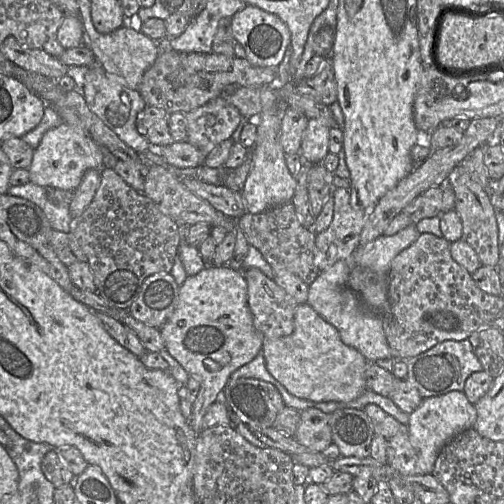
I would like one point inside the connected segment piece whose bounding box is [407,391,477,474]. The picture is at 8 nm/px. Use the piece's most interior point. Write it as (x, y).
(438, 419)

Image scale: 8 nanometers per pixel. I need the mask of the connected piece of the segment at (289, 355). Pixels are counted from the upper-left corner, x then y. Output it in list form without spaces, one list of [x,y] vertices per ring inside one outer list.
[[[308,303],[299,304],[294,314],[294,330],[285,337],[264,338],[262,352],[270,374],[289,393],[314,402],[349,402],[366,390],[368,360],[344,344],[338,330]]]

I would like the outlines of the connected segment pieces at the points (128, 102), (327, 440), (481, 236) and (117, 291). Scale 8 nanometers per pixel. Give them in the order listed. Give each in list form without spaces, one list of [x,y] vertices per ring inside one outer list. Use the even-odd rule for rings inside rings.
[[[99,64],[88,66],[85,84],[82,89],[88,107],[95,113],[124,143],[141,155],[146,154],[150,142],[136,127],[137,114],[145,107],[145,101],[136,89],[127,86],[122,78],[108,73]]]
[[[307,408],[300,413],[301,420],[292,437],[309,450],[322,452],[333,443],[329,415],[316,408]]]
[[[457,165],[448,175],[446,183],[455,193],[455,210],[462,222],[462,240],[477,253],[483,266],[497,267],[499,263],[498,226],[489,194],[472,179],[468,170]]]
[[[111,168],[101,169],[101,183],[90,205],[70,222],[72,233],[87,256],[97,292],[111,305],[129,309],[143,281],[150,275],[170,273],[178,255],[180,228],[158,205],[137,192]]]

